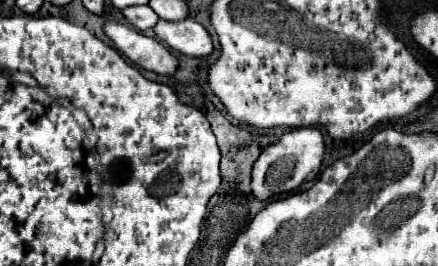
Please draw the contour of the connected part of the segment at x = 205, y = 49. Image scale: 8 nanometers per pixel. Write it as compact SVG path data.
M193 18L181 20L181 22L165 22L159 20L155 26L155 32L161 40L165 40L173 50L195 56L195 58L207 58L213 54L213 40L211 34Z

